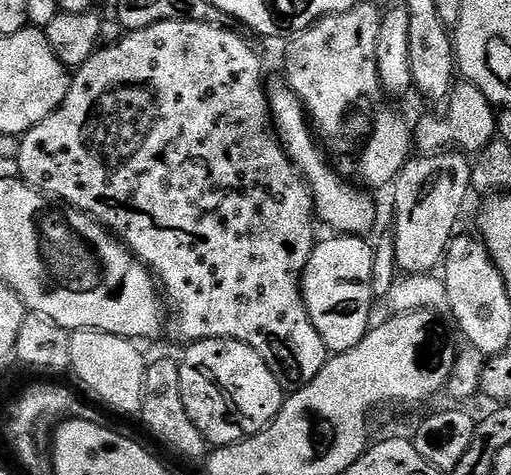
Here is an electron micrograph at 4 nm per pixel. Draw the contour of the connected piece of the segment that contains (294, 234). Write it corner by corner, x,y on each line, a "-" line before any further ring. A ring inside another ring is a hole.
166,21
165,23
157,23
150,25
144,29
137,29
128,32
126,35
120,36
118,41
112,41
104,44
102,47
95,50
95,53
80,69
74,70
73,76
70,78
67,94
65,99
49,114
45,119
41,119
41,123
33,126
29,132
22,134
18,138
19,156
17,164
18,176
27,185
31,185
34,189
39,190
40,194
46,195
48,198
56,197
64,206
72,209
80,209
82,213
87,213
90,217
94,217
102,225
107,226
110,233
114,233
124,245
130,249
134,257
138,257
148,269
151,270
157,285
165,294
165,305
171,308
171,317
169,313
169,333
176,337
182,343
194,343
197,341
204,341
205,339
233,339
245,343
249,347
253,347
253,351
257,351
257,355
261,355
261,359
265,359
265,363
269,367
269,371
273,371
273,375
278,381
282,383
288,390
294,391
300,389
301,386
307,385
313,379
317,379
317,375
321,371
321,367
325,367
325,363
329,359
329,354
325,343
321,339
321,335
317,335
317,327
313,327
313,319
309,319
309,311
303,302
303,287
301,278
305,267
309,263
309,255
315,249
317,244
317,236
315,237
314,225
317,225
316,218
313,216
313,198
311,189
308,187
305,178
299,174
299,170
287,157
283,146
279,144
279,138
276,136
273,129
273,122
271,119
271,103
269,100
268,90
263,89
263,61
255,54
255,49
242,37
239,33
234,33
233,30
227,29
223,25
210,25
209,23
201,23
200,21

